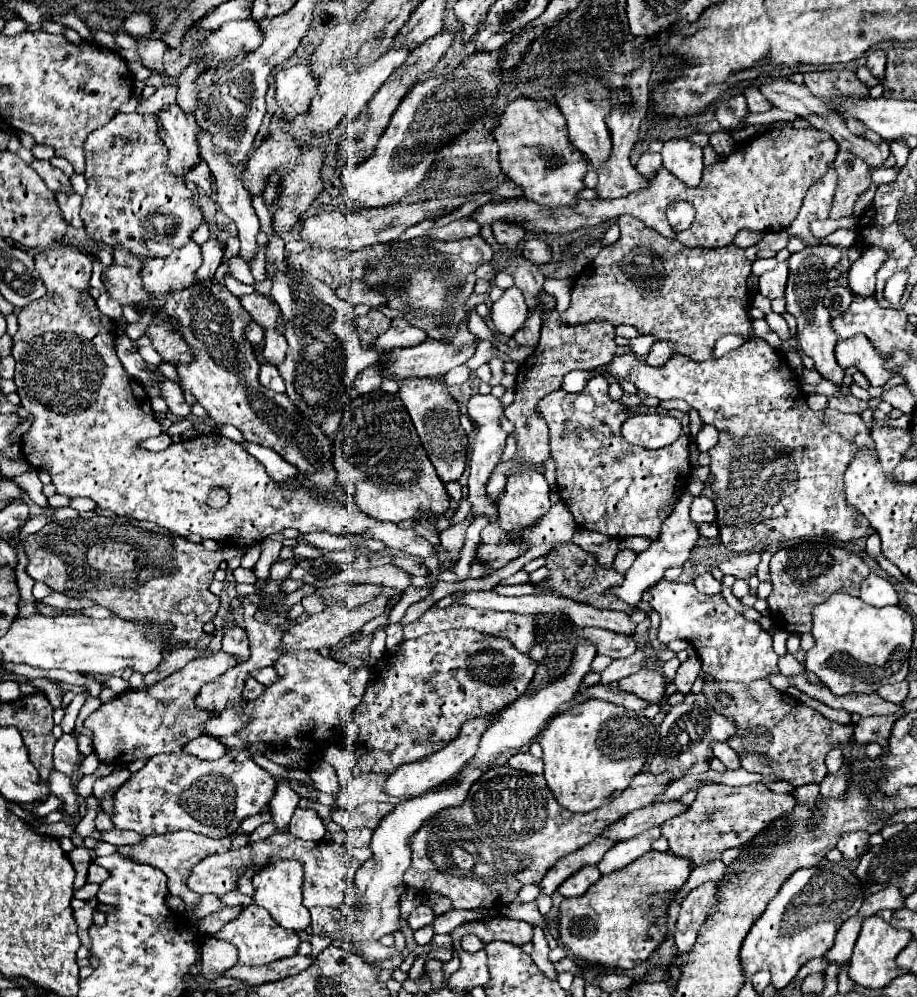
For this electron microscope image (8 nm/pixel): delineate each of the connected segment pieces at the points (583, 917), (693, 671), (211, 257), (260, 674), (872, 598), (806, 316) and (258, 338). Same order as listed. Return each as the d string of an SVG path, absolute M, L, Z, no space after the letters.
M650 850L630 866L616 870L614 874L602 876L590 890L578 898L564 898L558 914L558 930L564 946L580 960L598 964L602 968L634 968L650 958L650 954L664 942L666 938L666 908L678 890L690 876L690 862L682 860L670 852Z
M690 656L686 662L680 664L680 668L676 672L676 678L674 678L676 690L682 694L688 694L694 680L698 678L698 674L700 674L700 660L696 656Z
M208 238L208 242L202 244L202 256L204 262L200 270L196 272L198 280L212 280L216 268L222 264L222 254L224 254L224 244L218 238Z
M272 666L260 668L260 670L252 672L250 676L252 676L252 678L256 678L260 684L266 684L266 686L270 686L270 684L274 684L274 682L278 680L278 672L276 672Z
M870 572L868 578L862 580L860 586L860 598L870 604L870 606L888 606L888 604L898 604L898 594L888 578L882 578L874 572Z
M818 244L818 246L808 246L802 252L796 252L790 256L790 276L788 276L788 286L786 286L786 312L796 316L798 322L798 346L800 350L814 360L816 370L822 374L822 378L842 384L844 370L838 366L834 358L834 346L838 342L838 336L830 328L830 314L822 304L824 292L826 292L826 282L828 282L828 272L832 266L840 260L840 248L832 244Z
M254 324L254 326L248 328L248 340L250 340L254 346L258 346L256 356L258 356L260 360L264 360L264 358L262 358L262 350L264 350L264 340L262 340L262 338L264 338L264 334L262 334L262 328L260 328L260 326Z

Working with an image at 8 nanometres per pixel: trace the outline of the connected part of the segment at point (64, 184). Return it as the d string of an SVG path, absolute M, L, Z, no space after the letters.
M34 160L30 166L40 174L40 178L46 182L46 186L54 194L58 194L58 190L62 190L66 194L74 194L74 188L70 184L70 178L62 170L54 168L48 160Z

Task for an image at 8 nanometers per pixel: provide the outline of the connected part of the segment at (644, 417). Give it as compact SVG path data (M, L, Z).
M632 414L622 424L622 436L642 448L664 448L676 442L682 434L678 418L668 414Z

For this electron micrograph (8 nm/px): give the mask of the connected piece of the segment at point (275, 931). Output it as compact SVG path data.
M260 906L242 908L242 912L238 914L236 920L232 920L220 928L216 938L236 944L238 952L240 952L238 962L252 964L252 966L262 966L262 964L270 964L270 962L294 956L298 952L298 946L300 946L298 932L282 930L282 926L274 924L274 920L270 918L270 912L266 908L260 908Z

